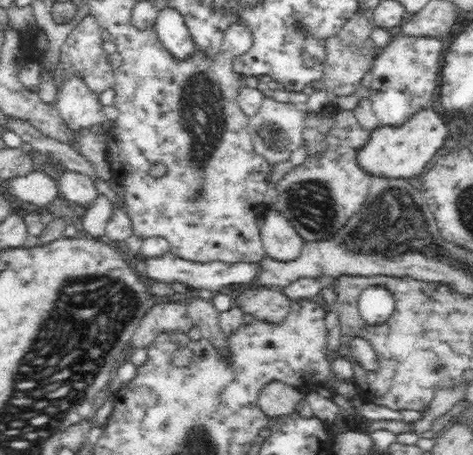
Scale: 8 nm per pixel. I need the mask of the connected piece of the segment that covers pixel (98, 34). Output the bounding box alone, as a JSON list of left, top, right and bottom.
[56,16,115,92]

